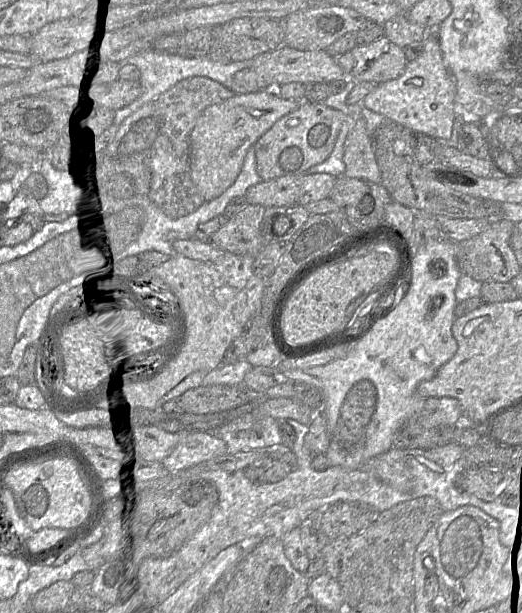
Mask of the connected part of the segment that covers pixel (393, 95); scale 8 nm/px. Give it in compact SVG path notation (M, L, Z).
M428 31L422 44L421 55L407 62L403 74L397 79L375 84L375 88L362 100L362 105L405 126L412 132L420 132L437 139L449 139L457 119L455 77L444 64L435 33Z

